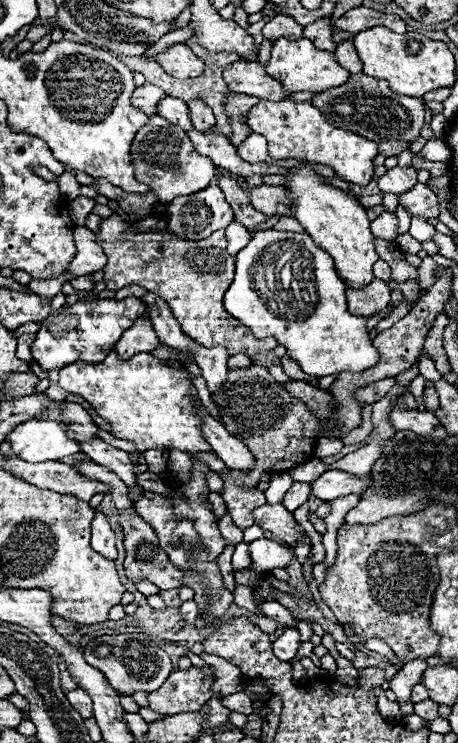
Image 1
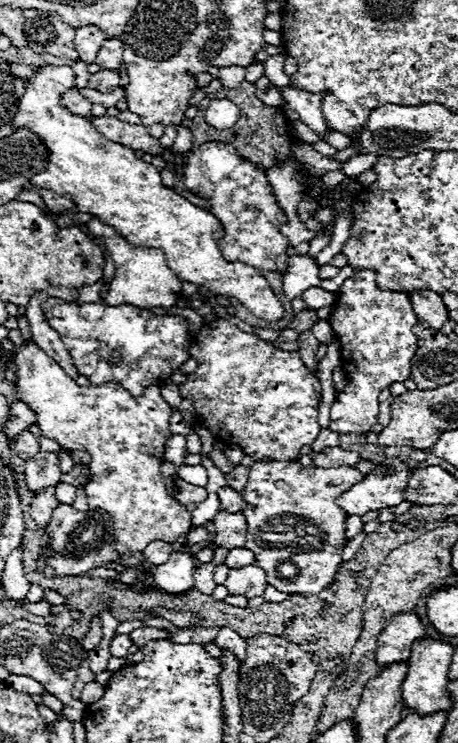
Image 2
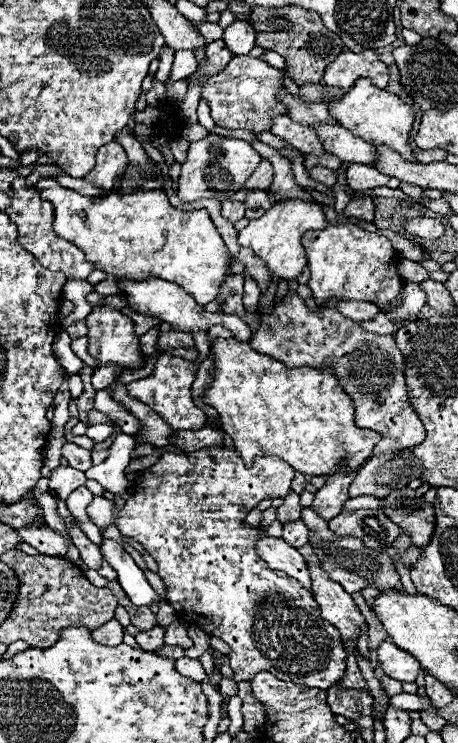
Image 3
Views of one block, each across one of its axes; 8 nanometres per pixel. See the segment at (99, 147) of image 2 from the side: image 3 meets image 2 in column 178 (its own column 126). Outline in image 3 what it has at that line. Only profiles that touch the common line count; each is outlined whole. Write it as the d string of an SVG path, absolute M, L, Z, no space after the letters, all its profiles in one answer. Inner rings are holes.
M40 178L36 188L40 190L42 198L52 202L54 206L54 232L56 236L76 244L84 254L86 260L94 264L94 270L102 270L108 276L114 278L134 278L134 280L146 280L146 278L164 278L166 282L178 284L182 290L186 290L194 300L204 306L212 302L220 294L220 286L230 276L230 264L232 256L228 254L216 226L210 220L208 210L178 210L168 202L168 196L164 190L142 190L136 194L108 194L100 200L94 200L92 196L80 196L74 190L58 186L54 178ZM80 212L86 212L86 220L80 218Z

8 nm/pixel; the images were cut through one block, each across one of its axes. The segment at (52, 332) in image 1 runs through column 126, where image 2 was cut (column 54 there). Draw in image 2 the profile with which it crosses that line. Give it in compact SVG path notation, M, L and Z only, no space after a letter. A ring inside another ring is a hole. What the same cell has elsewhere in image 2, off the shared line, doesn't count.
M48 298L42 304L50 326L60 334L72 354L74 366L92 384L118 382L130 394L142 394L150 384L164 384L190 358L186 332L188 322L180 316L156 316L138 306L76 304L60 298Z

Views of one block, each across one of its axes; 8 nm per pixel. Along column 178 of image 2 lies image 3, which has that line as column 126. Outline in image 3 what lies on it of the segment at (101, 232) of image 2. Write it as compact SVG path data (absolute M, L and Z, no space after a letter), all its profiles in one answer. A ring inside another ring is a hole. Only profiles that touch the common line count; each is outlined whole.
M148 278L148 280L142 280L142 282L118 280L118 284L120 284L120 288L122 288L122 292L124 292L124 296L126 296L132 310L136 310L136 312L140 312L144 316L156 316L162 322L172 324L174 330L190 332L190 330L198 330L198 326L222 324L224 328L232 330L232 334L234 334L234 338L238 342L248 342L250 340L252 330L236 314L212 314L212 312L206 312L200 304L194 302L194 298L190 294L186 294L184 290L180 290L180 286L176 286L172 282L166 282L166 280L160 280L160 278Z

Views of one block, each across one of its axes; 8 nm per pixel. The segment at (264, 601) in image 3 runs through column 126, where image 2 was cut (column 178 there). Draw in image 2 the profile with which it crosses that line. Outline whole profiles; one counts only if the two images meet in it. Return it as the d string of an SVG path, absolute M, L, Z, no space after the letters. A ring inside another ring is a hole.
M34 342L24 344L16 354L18 366L18 400L26 402L36 410L36 426L42 430L44 438L56 440L64 450L82 450L90 454L90 480L84 484L84 492L90 508L106 510L112 518L114 530L114 550L120 554L134 554L146 550L146 546L154 540L176 542L180 536L188 536L192 530L192 514L166 490L166 480L162 478L160 464L164 460L164 446L170 432L170 406L160 394L158 386L150 386L142 396L132 396L116 382L106 382L102 386L88 384L78 386L60 366L50 358L44 350L40 350Z

